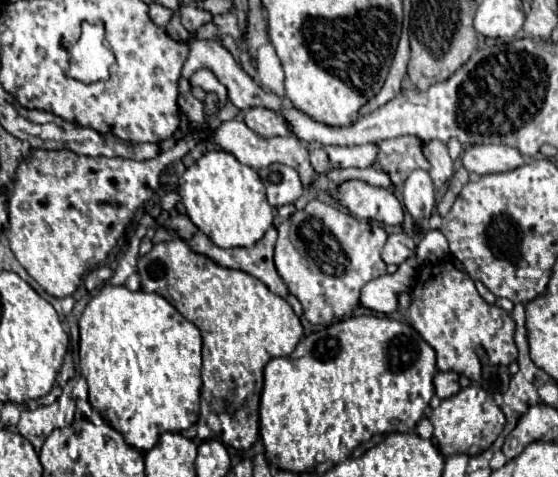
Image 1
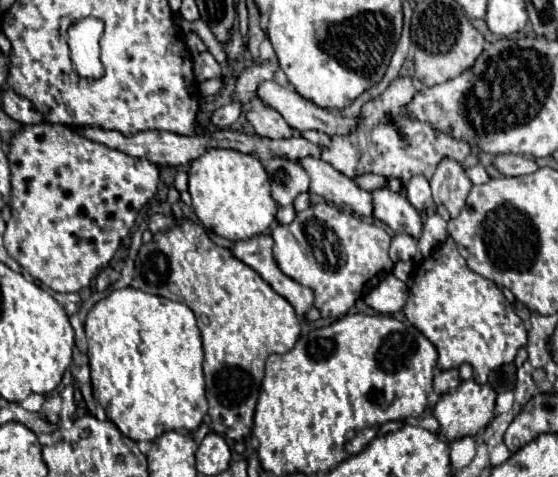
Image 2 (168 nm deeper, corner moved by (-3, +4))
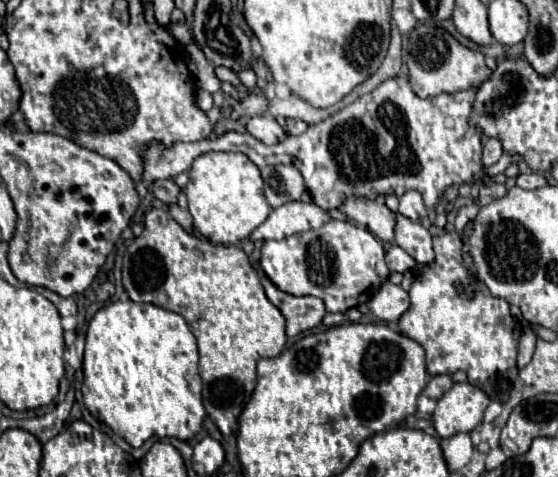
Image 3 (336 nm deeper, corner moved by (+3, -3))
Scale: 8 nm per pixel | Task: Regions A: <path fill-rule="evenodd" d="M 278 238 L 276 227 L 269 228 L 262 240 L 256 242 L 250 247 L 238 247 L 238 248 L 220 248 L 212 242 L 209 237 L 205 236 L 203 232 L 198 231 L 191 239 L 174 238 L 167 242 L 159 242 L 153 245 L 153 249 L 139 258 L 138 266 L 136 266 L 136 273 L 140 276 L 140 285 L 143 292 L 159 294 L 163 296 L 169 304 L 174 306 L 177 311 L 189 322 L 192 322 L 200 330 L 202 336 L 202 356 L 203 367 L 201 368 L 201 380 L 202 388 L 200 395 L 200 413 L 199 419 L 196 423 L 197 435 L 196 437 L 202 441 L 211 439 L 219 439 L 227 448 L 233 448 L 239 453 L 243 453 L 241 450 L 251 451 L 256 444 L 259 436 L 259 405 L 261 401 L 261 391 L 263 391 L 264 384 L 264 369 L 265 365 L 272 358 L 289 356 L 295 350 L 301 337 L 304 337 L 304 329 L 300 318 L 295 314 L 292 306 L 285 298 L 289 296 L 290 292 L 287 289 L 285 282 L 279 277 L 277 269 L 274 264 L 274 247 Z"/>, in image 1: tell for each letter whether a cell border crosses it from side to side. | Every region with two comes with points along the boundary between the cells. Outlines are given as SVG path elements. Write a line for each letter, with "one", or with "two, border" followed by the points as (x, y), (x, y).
A: two, border (187, 239), (196, 251), (207, 255), (220, 265), (242, 269), (254, 275), (284, 299)

